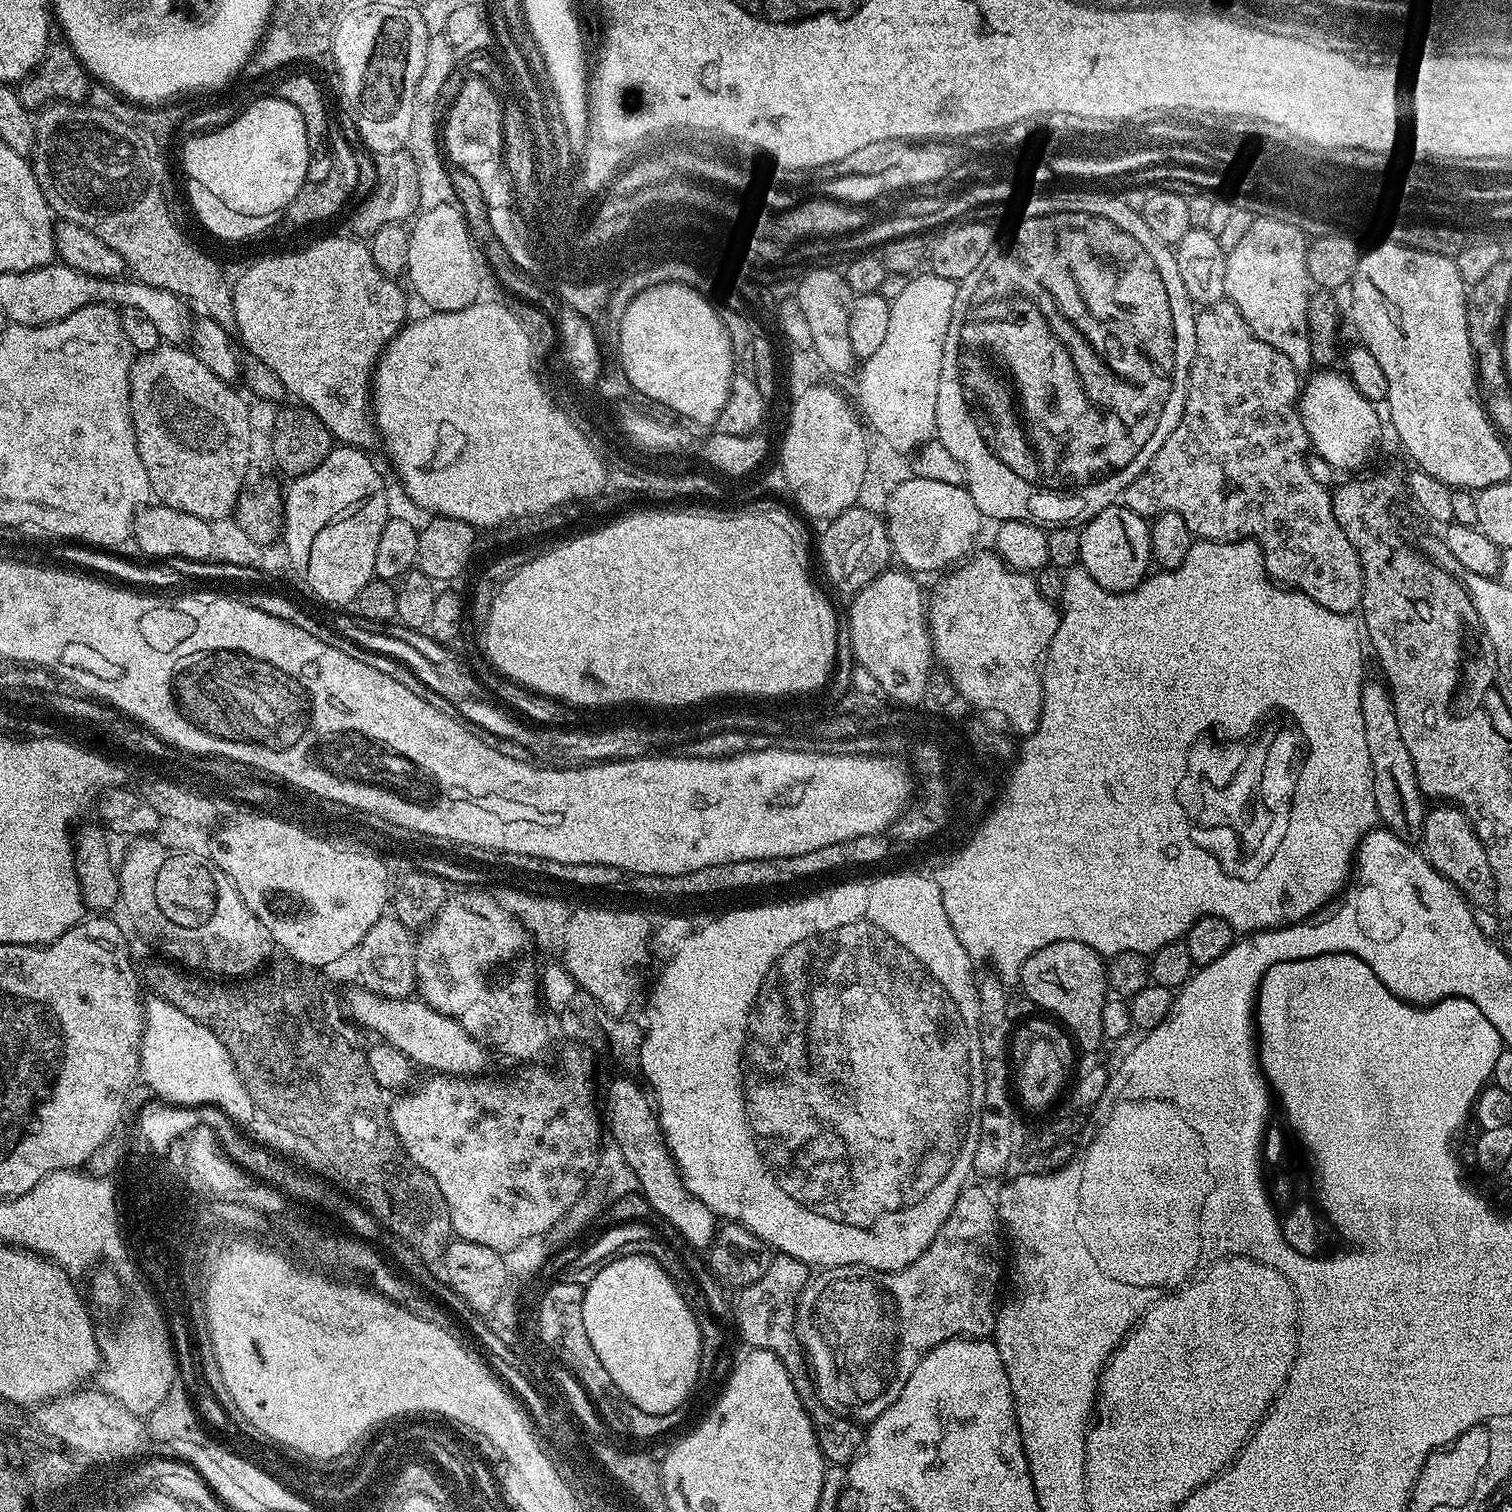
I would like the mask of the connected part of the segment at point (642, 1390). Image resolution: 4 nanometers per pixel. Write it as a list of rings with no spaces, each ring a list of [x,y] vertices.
[[[645,1255],[617,1256],[615,1260],[598,1270],[593,1280],[589,1282],[584,1290],[584,1301],[582,1302],[582,1322],[586,1322],[586,1335],[590,1337],[590,1343],[594,1345],[594,1351],[598,1353],[598,1358],[602,1366],[614,1378],[614,1386],[622,1390],[622,1394],[638,1411],[645,1411],[650,1415],[664,1415],[667,1412],[681,1407],[685,1403],[684,1399],[692,1392],[692,1387],[697,1386],[699,1381],[699,1358],[700,1358],[700,1330],[695,1314],[686,1306],[681,1294],[676,1289],[676,1283],[671,1280],[666,1270],[655,1260],[654,1257]]]

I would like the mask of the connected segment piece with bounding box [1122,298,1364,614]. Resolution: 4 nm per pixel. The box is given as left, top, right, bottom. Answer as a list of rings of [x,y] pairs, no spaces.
[[[1225,298],[1219,304],[1201,307],[1196,312],[1196,353],[1192,359],[1192,369],[1188,371],[1188,393],[1182,418],[1178,422],[1174,434],[1170,434],[1170,438],[1166,438],[1166,442],[1162,442],[1162,450],[1158,450],[1158,454],[1154,454],[1150,466],[1146,466],[1146,470],[1142,470],[1142,474],[1138,474],[1138,478],[1134,478],[1134,482],[1130,482],[1130,486],[1126,486],[1122,504],[1134,514],[1145,518],[1155,518],[1164,512],[1182,514],[1182,518],[1186,518],[1186,526],[1190,526],[1193,534],[1202,540],[1227,542],[1229,540],[1253,539],[1264,550],[1264,562],[1267,564],[1268,574],[1273,580],[1287,585],[1299,585],[1301,588],[1307,589],[1308,592],[1311,592],[1314,602],[1318,602],[1318,606],[1326,606],[1326,610],[1352,614],[1359,609],[1360,599],[1364,596],[1362,562],[1358,558],[1350,538],[1346,538],[1346,530],[1342,530],[1342,526],[1338,524],[1338,518],[1334,516],[1332,492],[1329,489],[1324,489],[1316,481],[1315,474],[1308,469],[1308,460],[1304,455],[1309,454],[1310,443],[1300,417],[1299,407],[1297,407],[1301,391],[1302,376],[1292,365],[1290,358],[1286,358],[1286,354],[1274,350],[1274,346],[1266,346],[1266,342],[1262,342],[1262,338],[1255,336],[1250,330],[1246,318],[1242,318],[1238,306],[1234,306],[1231,300]]]

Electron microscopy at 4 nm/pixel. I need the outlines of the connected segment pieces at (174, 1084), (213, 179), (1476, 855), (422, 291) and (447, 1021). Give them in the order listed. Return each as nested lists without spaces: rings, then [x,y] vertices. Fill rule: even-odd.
[[[155,998],[144,1009],[144,1037],[140,1043],[142,1080],[152,1087],[156,1096],[169,1100],[172,1106],[197,1108],[211,1105],[218,1108],[241,1129],[256,1124],[258,1109],[254,1098],[246,1094],[246,1086],[222,1042],[206,1026],[183,1021],[170,1011],[169,1003]]]
[[[261,98],[253,101],[223,127],[198,134],[185,148],[188,149],[188,167],[182,172],[192,172],[196,180],[204,180],[205,186],[218,190],[218,195],[227,198],[234,206],[242,206],[244,212],[287,209],[304,184],[308,169],[306,122],[302,122],[302,114],[298,114],[290,102],[281,99]]]
[[[1438,804],[1424,815],[1423,830],[1420,835],[1422,848],[1428,861],[1456,885],[1460,892],[1476,906],[1491,905],[1496,897],[1496,883],[1484,843],[1478,838],[1471,820],[1455,805]]]
[[[436,202],[424,213],[417,215],[411,221],[408,241],[410,250],[406,277],[412,283],[417,298],[425,304],[425,309],[453,312],[477,303],[481,295],[481,261],[478,259],[478,248],[469,232],[464,213],[455,203]]]
[[[356,986],[346,996],[346,1012],[349,1017],[361,1029],[369,1028],[377,1032],[377,1037],[382,1038],[383,1043],[402,1050],[411,1058],[413,1065],[429,1068],[427,1071],[432,1074],[443,1074],[445,1076],[478,1076],[485,1071],[488,1064],[489,1049],[485,1047],[474,1035],[468,1033],[458,1021],[452,1017],[444,1016],[438,1010],[432,1009],[423,999],[417,998],[396,999],[394,997],[379,996],[377,993],[368,991],[363,986]]]

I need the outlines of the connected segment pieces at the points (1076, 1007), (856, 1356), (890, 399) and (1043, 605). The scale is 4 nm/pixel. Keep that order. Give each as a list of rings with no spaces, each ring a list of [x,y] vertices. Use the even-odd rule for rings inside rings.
[[[1069,940],[1054,942],[1050,946],[1042,946],[1042,950],[1030,954],[1030,958],[1026,958],[1026,962],[1020,971],[1018,984],[1019,987],[1024,987],[1025,994],[1040,1007],[1037,1009],[1041,1013],[1055,1018],[1068,1029],[1073,1041],[1079,1047],[1081,1044],[1086,1051],[1092,1052],[1099,1044],[1103,1045],[1105,1043],[1102,1034],[1102,1006],[1110,995],[1108,969],[1105,957],[1099,956],[1090,946],[1086,946],[1082,942],[1070,942]]]
[[[961,1192],[954,1202],[954,1210],[950,1210],[950,1218],[946,1218],[946,1222],[942,1222],[942,1230],[934,1234],[934,1242],[930,1242],[930,1246],[926,1246],[924,1253],[902,1270],[879,1272],[873,1268],[864,1268],[861,1264],[851,1264],[817,1271],[800,1292],[796,1303],[796,1336],[804,1348],[804,1359],[810,1365],[810,1376],[814,1381],[817,1396],[835,1416],[844,1416],[847,1420],[857,1422],[877,1420],[896,1401],[898,1394],[902,1394],[902,1386],[906,1386],[910,1374],[914,1374],[914,1366],[918,1366],[920,1359],[930,1350],[934,1350],[934,1346],[957,1338],[991,1337],[993,1330],[996,1329],[998,1311],[996,1283],[1000,1280],[1000,1272],[1002,1272],[1002,1266],[996,1260],[995,1220],[992,1218],[991,1204],[988,1204],[988,1200],[985,1200],[980,1192]]]
[[[931,270],[925,271],[923,274],[916,274],[911,277],[903,291],[898,298],[890,301],[890,323],[886,325],[886,338],[882,342],[882,346],[875,352],[869,360],[863,361],[860,372],[860,389],[857,390],[856,396],[860,399],[860,408],[858,404],[858,412],[861,417],[866,421],[867,427],[873,433],[881,436],[890,442],[890,446],[896,450],[912,454],[917,449],[923,447],[924,444],[930,443],[934,440],[936,434],[936,415],[938,414],[938,378],[942,370],[942,350],[946,346],[946,338],[950,330],[950,322],[952,321],[952,307],[956,301],[956,289],[958,287],[957,281],[950,278],[938,278]]]
[[[989,554],[989,556],[973,555],[965,559],[959,566],[953,567],[947,574],[941,575],[940,581],[936,584],[936,589],[930,592],[926,600],[928,610],[928,632],[935,633],[936,649],[940,652],[940,659],[951,669],[952,675],[959,681],[960,688],[964,690],[964,695],[971,697],[976,703],[988,705],[988,707],[1000,708],[1000,711],[1008,712],[1012,723],[1016,728],[1029,729],[1036,724],[1036,715],[1040,707],[1040,694],[1044,690],[1044,681],[1042,679],[1042,661],[1048,651],[1050,642],[1060,625],[1061,609],[1053,601],[1047,600],[1038,590],[1035,579],[1029,573],[1015,572],[1009,568],[999,556]]]

